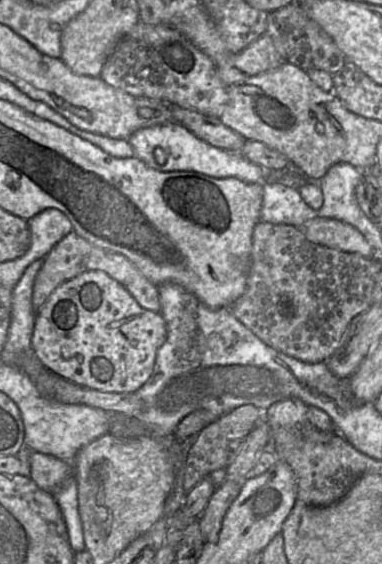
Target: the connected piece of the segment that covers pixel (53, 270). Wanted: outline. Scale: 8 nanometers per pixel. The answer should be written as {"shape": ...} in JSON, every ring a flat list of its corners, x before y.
{"shape":[[75,231,63,237,44,258,34,282,32,304,38,311,50,294,62,283,79,274,89,271,103,271,122,284,138,304,150,311,160,312,160,294,156,285,151,283,136,266,124,255,96,247]]}

